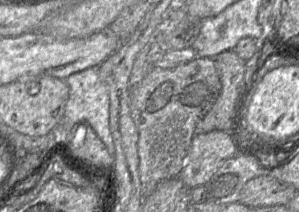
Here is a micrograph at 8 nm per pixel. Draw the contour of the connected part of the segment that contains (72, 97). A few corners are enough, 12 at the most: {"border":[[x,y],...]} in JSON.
{"border":[[90,67],[65,79],[63,122],[88,122],[114,156],[107,86]]}

